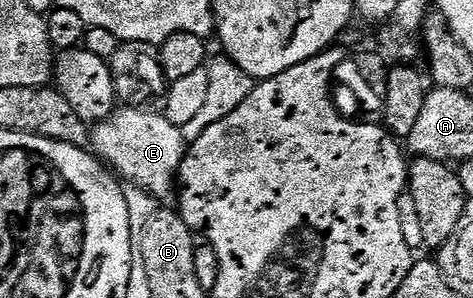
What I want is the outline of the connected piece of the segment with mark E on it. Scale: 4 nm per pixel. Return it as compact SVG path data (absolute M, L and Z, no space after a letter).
M122 107L111 113L106 120L97 122L92 129L92 149L119 178L127 177L125 180L129 184L138 185L152 196L165 199L173 189L175 192L176 174L182 166L188 142L182 138L179 126L172 124L161 112L149 113L150 111L146 107Z

